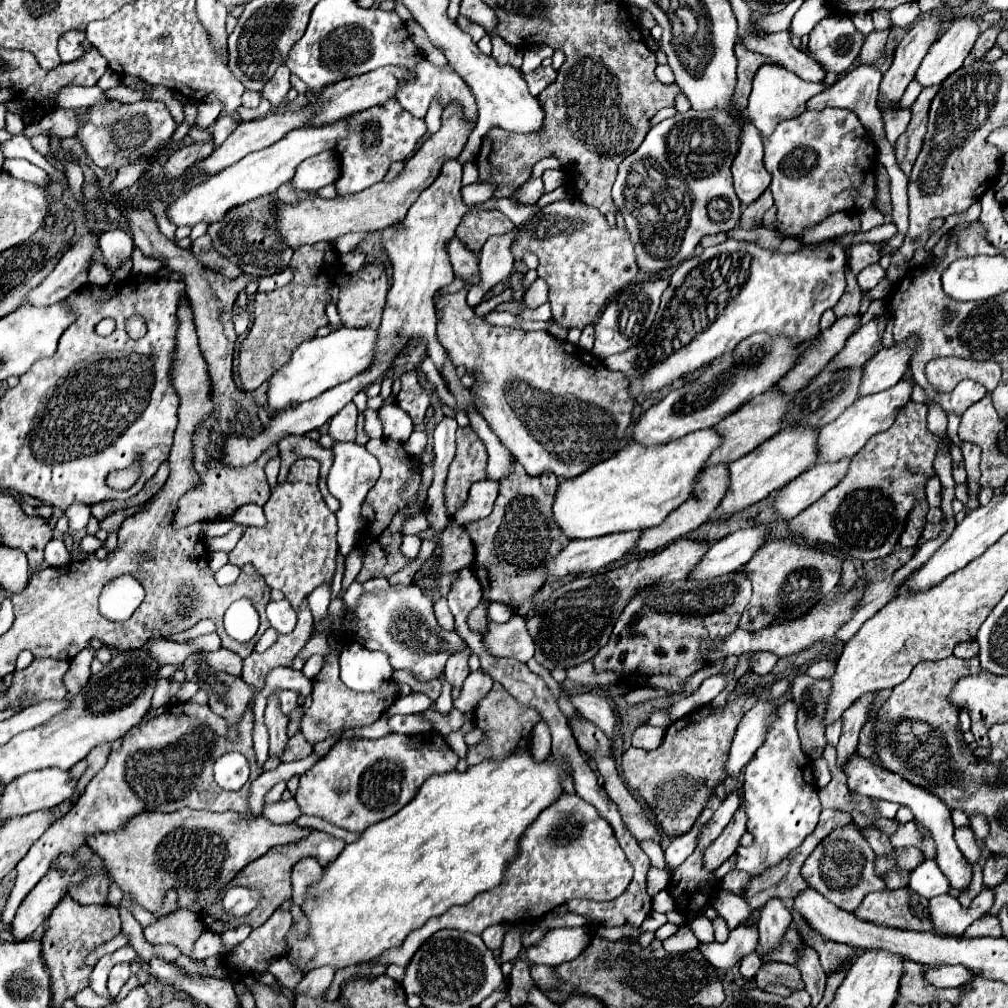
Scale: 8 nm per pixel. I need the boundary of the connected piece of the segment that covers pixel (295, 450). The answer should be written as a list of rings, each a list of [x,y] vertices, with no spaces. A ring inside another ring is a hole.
[[[286,435],[280,439],[280,461],[282,461],[282,465],[280,465],[278,483],[284,483],[290,465],[294,463],[294,459],[300,459],[300,457],[312,457],[312,459],[320,461],[320,491],[322,491],[328,507],[338,507],[340,501],[334,499],[330,495],[330,491],[326,489],[326,477],[328,477],[328,471],[332,467],[334,455],[330,449],[322,447],[318,441],[308,439],[306,435]]]

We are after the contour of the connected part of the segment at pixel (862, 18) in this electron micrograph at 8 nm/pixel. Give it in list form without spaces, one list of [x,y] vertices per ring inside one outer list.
[[[856,13],[852,16],[852,21],[858,31],[860,31],[864,36],[867,36],[874,31],[874,25],[870,13]]]

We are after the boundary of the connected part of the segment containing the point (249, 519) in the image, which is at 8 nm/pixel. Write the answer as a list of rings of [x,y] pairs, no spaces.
[[[244,505],[230,519],[236,521],[238,525],[256,525],[256,527],[266,525],[266,517],[260,505]]]

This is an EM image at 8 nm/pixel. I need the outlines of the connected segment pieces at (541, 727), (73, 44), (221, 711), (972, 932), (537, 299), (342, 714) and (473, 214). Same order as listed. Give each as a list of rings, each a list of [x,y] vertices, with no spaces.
[[[540,721],[530,737],[530,749],[536,761],[544,761],[550,755],[550,729],[548,725],[544,725],[544,721]]]
[[[68,31],[58,41],[58,53],[60,53],[62,63],[80,59],[84,55],[84,51],[88,51],[88,49],[90,49],[90,43],[88,43],[84,31],[76,31],[76,33]]]
[[[204,651],[190,653],[190,657],[184,661],[182,671],[186,673],[188,681],[196,681],[202,689],[206,689],[210,697],[210,709],[216,715],[228,719],[228,723],[234,723],[244,713],[244,707],[248,705],[252,693],[242,679],[208,667],[206,661],[200,661],[200,655],[204,655]]]
[[[998,917],[976,919],[976,923],[972,923],[972,925],[964,931],[964,937],[968,937],[968,939],[972,939],[972,937],[1002,937],[1000,919],[998,919]]]
[[[536,279],[534,285],[528,289],[528,293],[524,295],[524,303],[526,303],[526,307],[534,309],[546,301],[548,301],[548,285],[542,279]]]
[[[336,635],[328,637],[328,645],[330,645],[330,653],[324,657],[324,665],[312,681],[314,683],[312,705],[306,709],[302,717],[302,725],[300,725],[300,733],[306,737],[310,745],[316,745],[324,739],[338,739],[340,735],[352,729],[360,729],[360,727],[376,723],[382,717],[382,713],[400,697],[400,689],[396,681],[392,679],[384,681],[380,685],[380,691],[372,691],[372,693],[358,693],[358,691],[350,691],[348,687],[344,687],[344,683],[338,677],[338,655],[342,651],[342,645]]]
[[[474,209],[468,215],[462,217],[460,225],[456,227],[456,237],[474,253],[480,251],[484,241],[492,235],[506,235],[514,229],[510,225],[510,219],[500,211],[486,211],[486,209]]]

